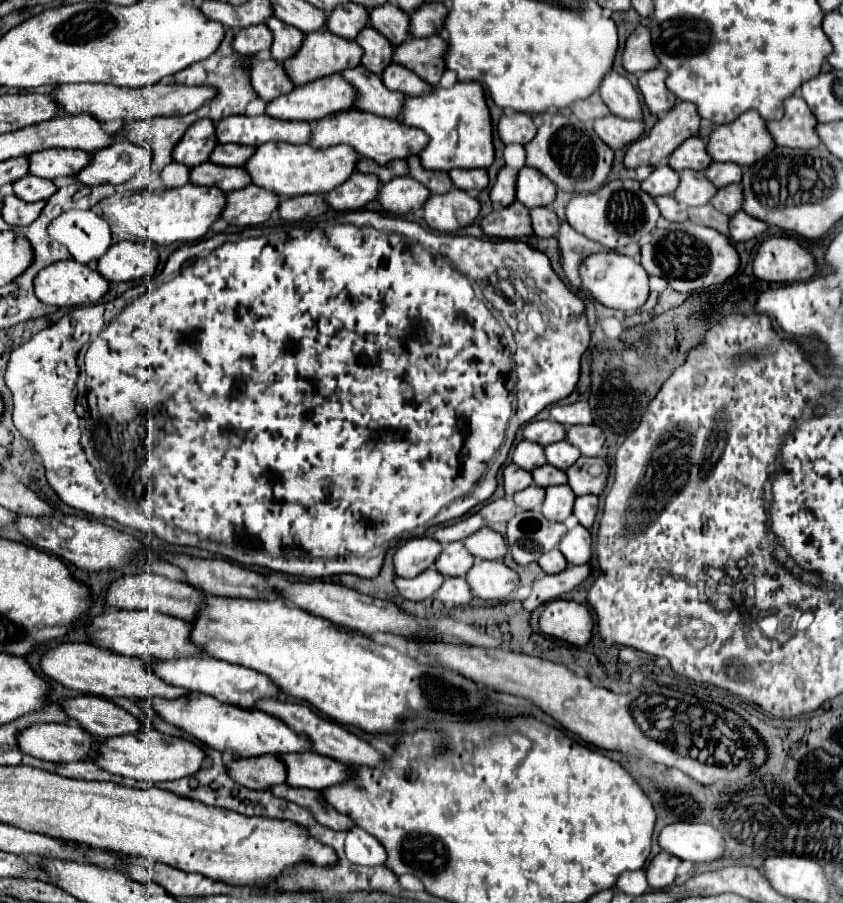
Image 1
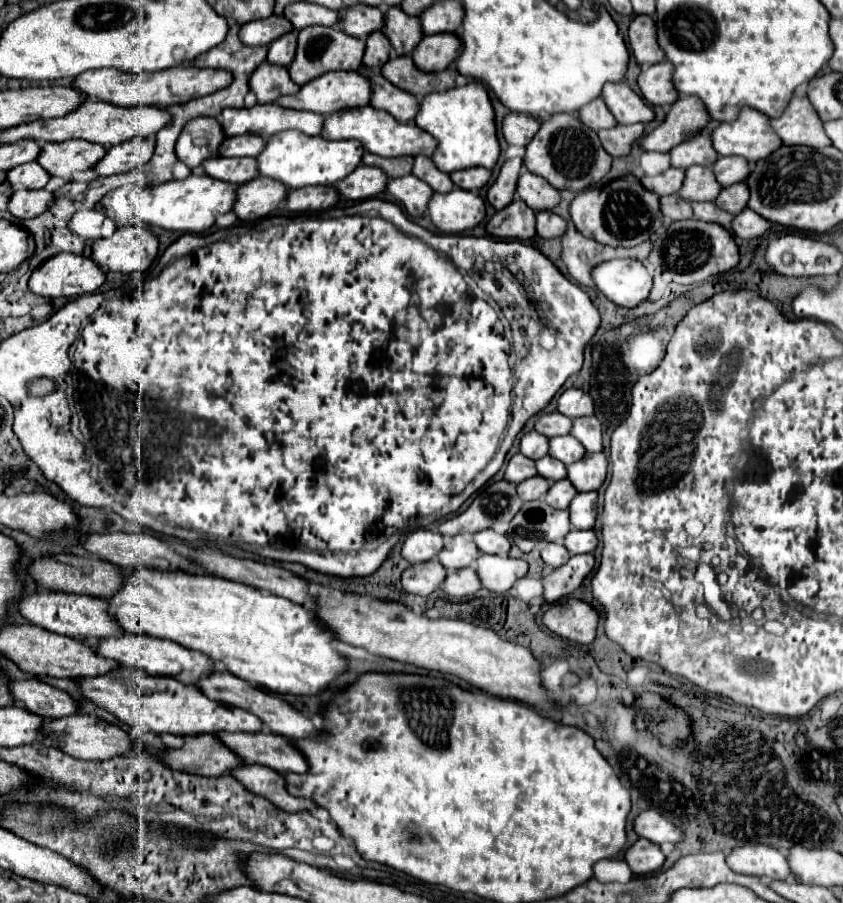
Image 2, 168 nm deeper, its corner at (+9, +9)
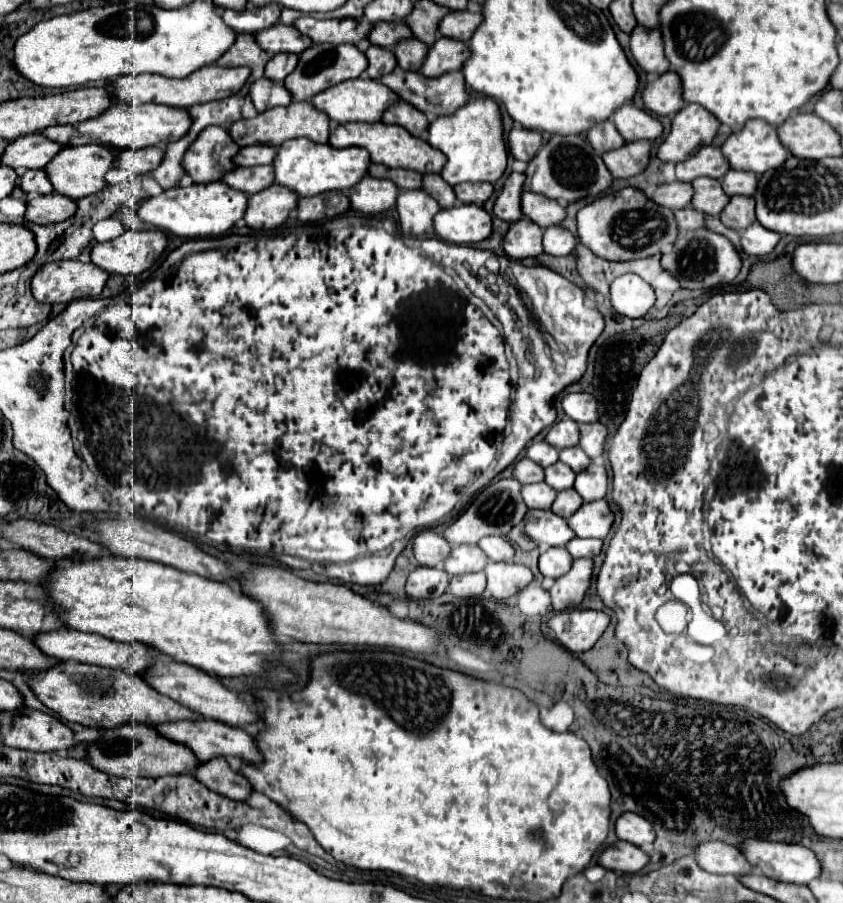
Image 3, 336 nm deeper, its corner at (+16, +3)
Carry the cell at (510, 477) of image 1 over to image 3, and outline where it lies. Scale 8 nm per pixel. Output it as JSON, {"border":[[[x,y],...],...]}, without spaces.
{"border":[[[522,458],[514,466],[514,476],[520,484],[534,484],[534,482],[544,482],[544,468],[530,458]]]}

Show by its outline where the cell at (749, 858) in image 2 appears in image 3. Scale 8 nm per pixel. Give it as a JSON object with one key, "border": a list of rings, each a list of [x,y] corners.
{"border":[[[702,842],[694,848],[696,864],[712,874],[732,874],[742,876],[750,874],[752,866],[744,858],[744,854],[726,842]]]}

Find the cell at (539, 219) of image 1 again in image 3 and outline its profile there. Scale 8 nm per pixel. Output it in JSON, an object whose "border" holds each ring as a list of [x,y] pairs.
{"border":[[[562,226],[544,230],[544,252],[550,256],[568,256],[576,248],[576,238]]]}

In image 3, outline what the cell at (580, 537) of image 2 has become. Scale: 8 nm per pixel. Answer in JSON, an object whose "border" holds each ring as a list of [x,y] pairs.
{"border":[[[572,538],[566,544],[566,550],[572,554],[572,558],[594,558],[596,554],[602,552],[604,542],[602,540],[594,540],[594,538]]]}

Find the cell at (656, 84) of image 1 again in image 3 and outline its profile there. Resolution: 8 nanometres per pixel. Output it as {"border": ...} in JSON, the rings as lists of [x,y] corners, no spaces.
{"border":[[[666,72],[650,82],[642,94],[644,104],[656,116],[674,116],[684,108],[682,98],[682,82],[676,72]]]}

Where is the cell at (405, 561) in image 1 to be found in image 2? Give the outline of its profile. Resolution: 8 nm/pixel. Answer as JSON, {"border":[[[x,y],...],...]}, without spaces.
{"border":[[[413,530],[411,534],[407,534],[403,548],[401,548],[401,556],[409,562],[409,564],[419,564],[425,560],[431,560],[433,556],[437,556],[443,548],[443,536],[439,532],[431,532],[431,530]]]}

